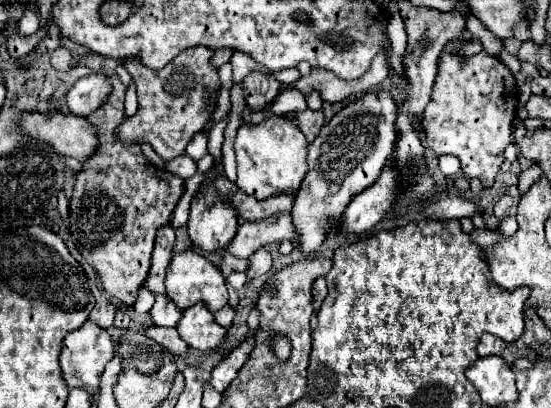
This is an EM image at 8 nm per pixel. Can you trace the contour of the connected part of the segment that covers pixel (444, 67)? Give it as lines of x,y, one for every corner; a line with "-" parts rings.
444,52
438,62
432,100
422,118
428,144
432,144
438,156
456,156
466,178
478,178
484,186
492,186
500,164
504,162
504,148
512,142
516,96
518,88
514,76
498,58
480,52
466,62
460,62
456,54

